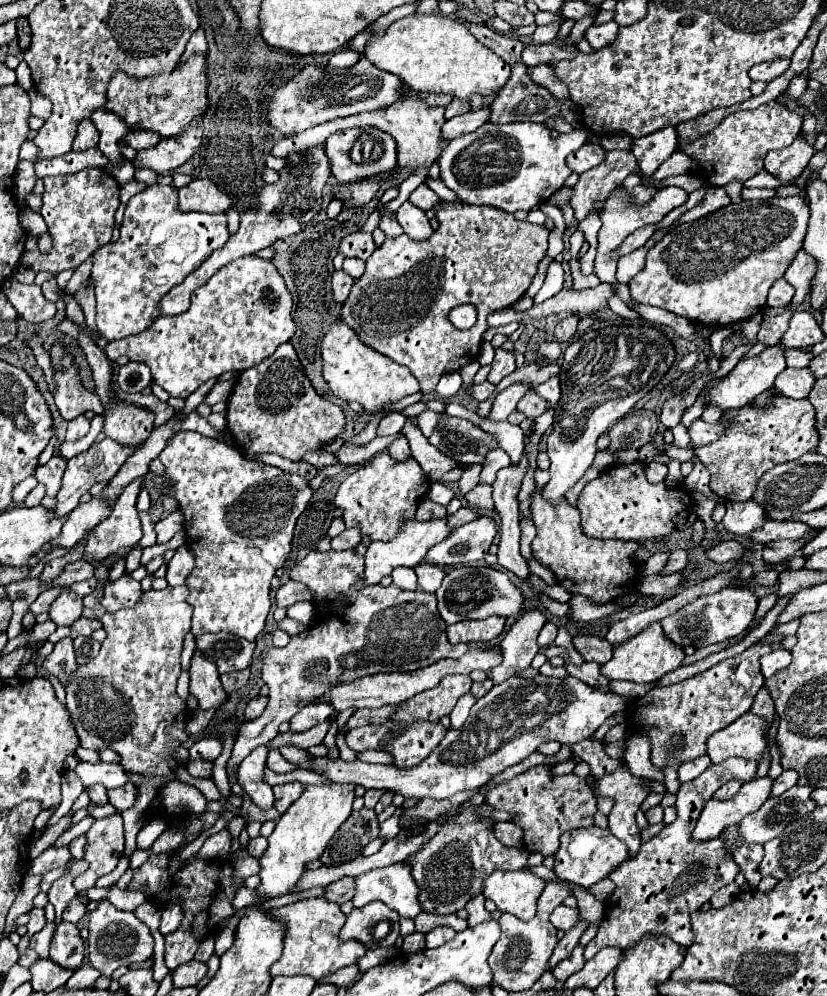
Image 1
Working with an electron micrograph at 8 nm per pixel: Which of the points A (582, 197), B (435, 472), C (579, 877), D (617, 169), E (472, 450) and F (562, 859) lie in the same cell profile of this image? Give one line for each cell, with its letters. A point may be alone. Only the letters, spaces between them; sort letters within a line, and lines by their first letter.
A D
B
C F
E

